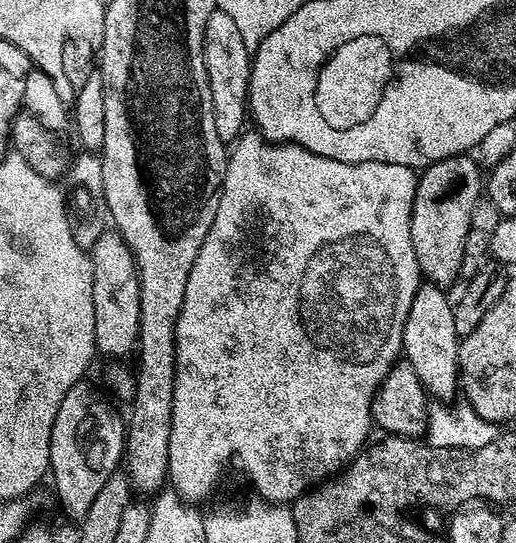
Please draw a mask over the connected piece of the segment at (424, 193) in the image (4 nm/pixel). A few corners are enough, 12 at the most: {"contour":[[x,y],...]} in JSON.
{"contour":[[464,153],[422,168],[411,218],[423,279],[459,279],[484,194]]}

